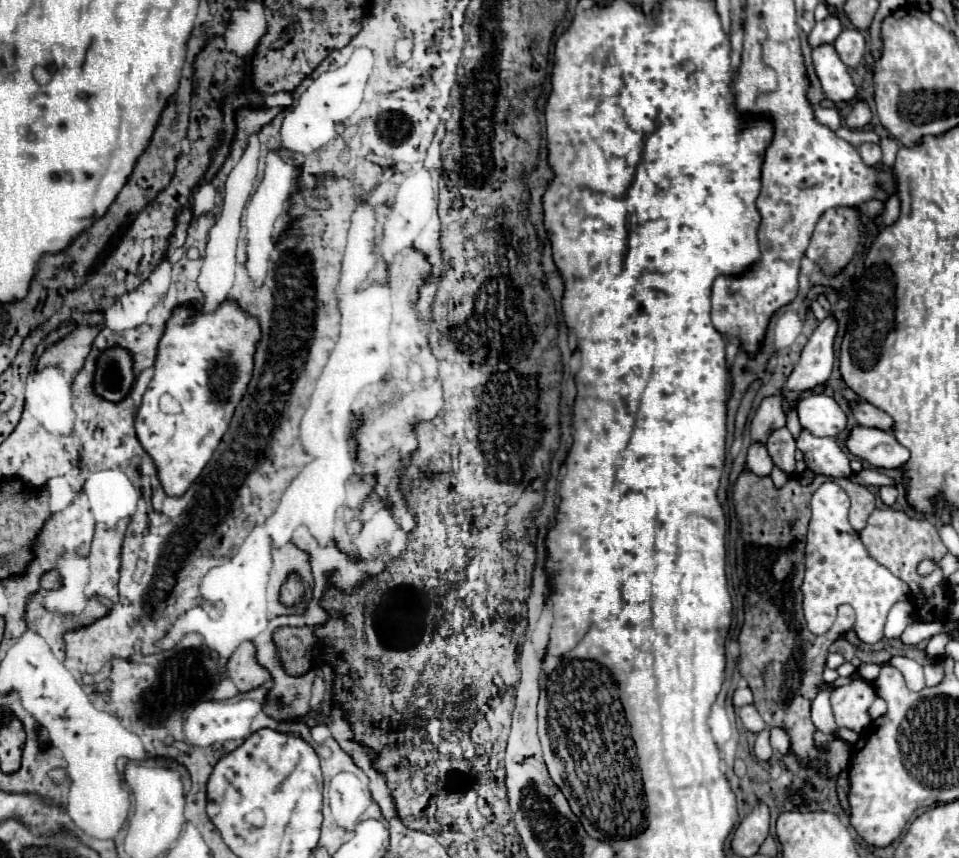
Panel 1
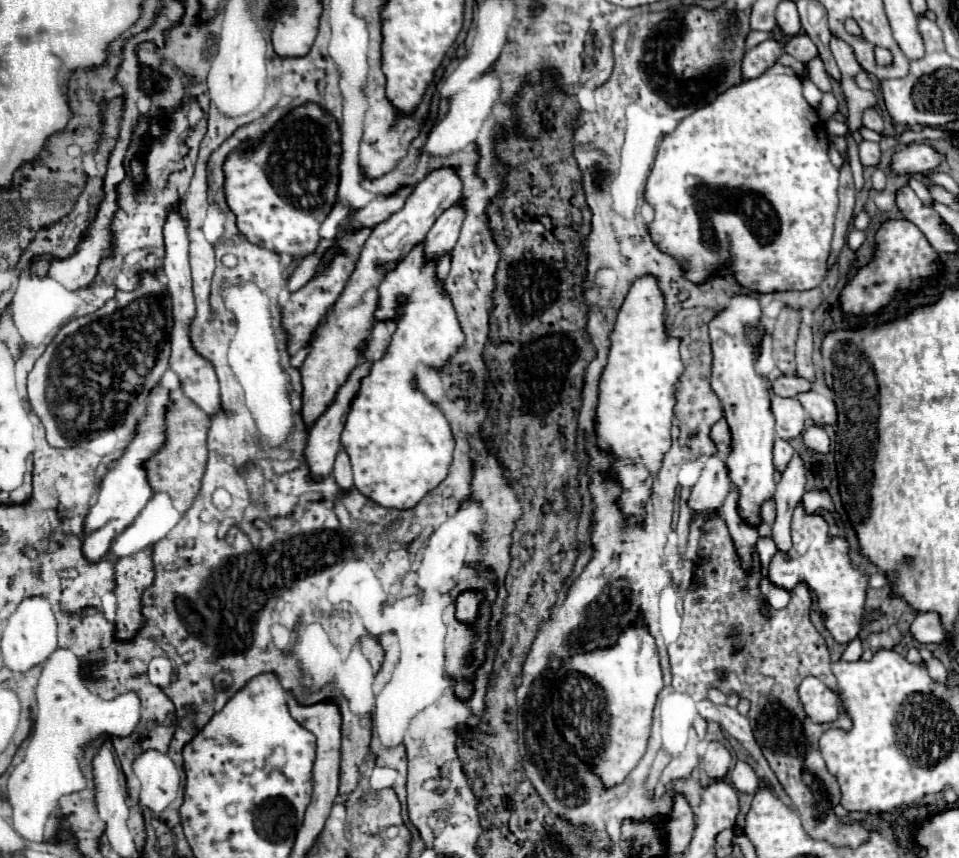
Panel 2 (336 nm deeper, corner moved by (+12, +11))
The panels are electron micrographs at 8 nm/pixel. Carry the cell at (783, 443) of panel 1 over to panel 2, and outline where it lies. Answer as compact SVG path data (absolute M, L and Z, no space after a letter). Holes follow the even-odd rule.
M724 418L714 424L712 440L714 440L716 450L718 450L720 456L728 456L730 454L730 440L732 440L732 436L730 436L730 426L726 424Z

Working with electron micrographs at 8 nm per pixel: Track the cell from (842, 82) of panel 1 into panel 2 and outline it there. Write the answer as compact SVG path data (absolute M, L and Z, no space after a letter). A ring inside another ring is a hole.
M774 64L768 72L764 72L758 78L744 80L738 86L728 88L722 92L714 102L698 108L692 116L686 116L672 134L664 136L658 156L654 162L654 168L650 172L648 184L646 184L646 202L654 210L654 220L650 222L650 234L652 240L658 244L660 250L674 256L682 268L686 270L686 278L692 282L704 282L710 272L724 266L724 262L730 262L724 272L732 272L736 280L758 292L778 292L778 290L810 290L816 288L828 268L828 256L830 256L830 242L832 242L832 230L834 230L834 214L838 208L838 168L828 158L828 134L824 132L824 124L820 124L820 118L816 110L804 100L802 96L802 84L808 80L808 66L804 66L802 72L796 72L790 66Z

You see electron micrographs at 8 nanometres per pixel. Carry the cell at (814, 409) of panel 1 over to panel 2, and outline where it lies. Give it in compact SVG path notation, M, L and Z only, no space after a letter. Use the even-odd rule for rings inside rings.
M772 396L772 412L776 418L776 436L792 440L802 434L806 412L796 398Z

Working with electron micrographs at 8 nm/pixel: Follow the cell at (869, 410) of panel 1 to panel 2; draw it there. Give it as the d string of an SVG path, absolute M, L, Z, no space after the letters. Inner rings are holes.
M780 376L778 380L772 382L772 392L778 396L798 396L812 388L814 388L814 384L800 376Z

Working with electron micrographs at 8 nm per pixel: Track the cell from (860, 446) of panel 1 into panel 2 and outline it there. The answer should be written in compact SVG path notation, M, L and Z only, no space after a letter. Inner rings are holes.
M810 390L810 392L804 392L804 394L798 394L796 396L804 410L808 412L808 416L816 422L816 424L836 424L836 418L838 418L838 412L836 412L836 404L826 398L824 394L816 392L816 390Z

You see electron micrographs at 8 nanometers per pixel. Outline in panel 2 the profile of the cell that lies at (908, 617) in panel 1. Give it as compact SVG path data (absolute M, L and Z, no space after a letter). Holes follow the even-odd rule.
M856 638L856 640L852 640L852 642L846 646L846 650L844 650L844 654L842 654L840 660L844 660L844 662L854 662L854 660L858 660L860 656L862 656L862 642L860 642L860 638Z

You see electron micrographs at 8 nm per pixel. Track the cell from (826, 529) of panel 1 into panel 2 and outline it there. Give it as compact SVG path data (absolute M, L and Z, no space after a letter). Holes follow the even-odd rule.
M798 504L792 516L792 548L788 552L778 550L768 572L770 582L778 588L784 588L790 574L792 582L806 582L814 590L824 616L824 626L836 642L848 644L858 636L870 576L850 562L850 542L844 536L832 536L828 522L820 514L808 514L804 506Z

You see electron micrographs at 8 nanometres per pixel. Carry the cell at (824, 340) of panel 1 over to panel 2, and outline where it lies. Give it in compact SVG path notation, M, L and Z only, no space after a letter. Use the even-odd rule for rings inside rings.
M776 438L776 442L774 442L774 464L780 472L784 472L792 454L794 454L794 448L790 446L790 442L782 440L782 438Z

